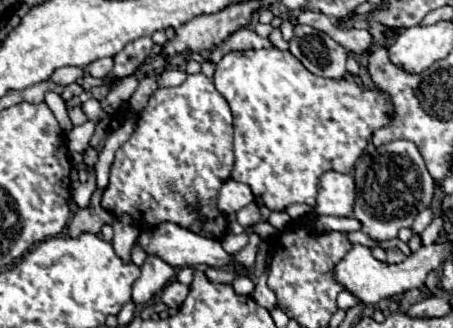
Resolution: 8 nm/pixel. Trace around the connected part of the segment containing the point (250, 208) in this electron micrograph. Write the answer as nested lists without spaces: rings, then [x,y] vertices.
[[[255,202],[250,203],[249,205],[242,208],[237,213],[237,221],[241,226],[247,228],[252,224],[256,224],[261,221],[261,215],[259,207]]]

